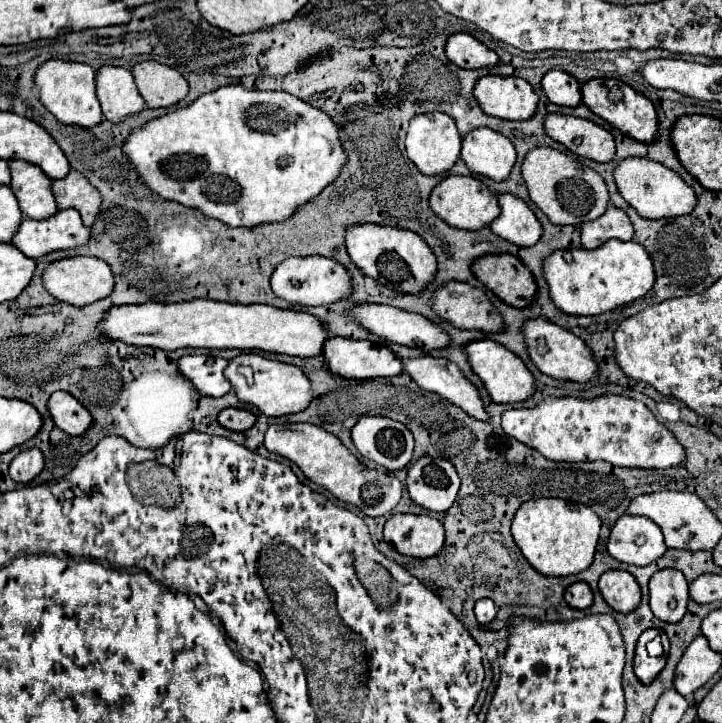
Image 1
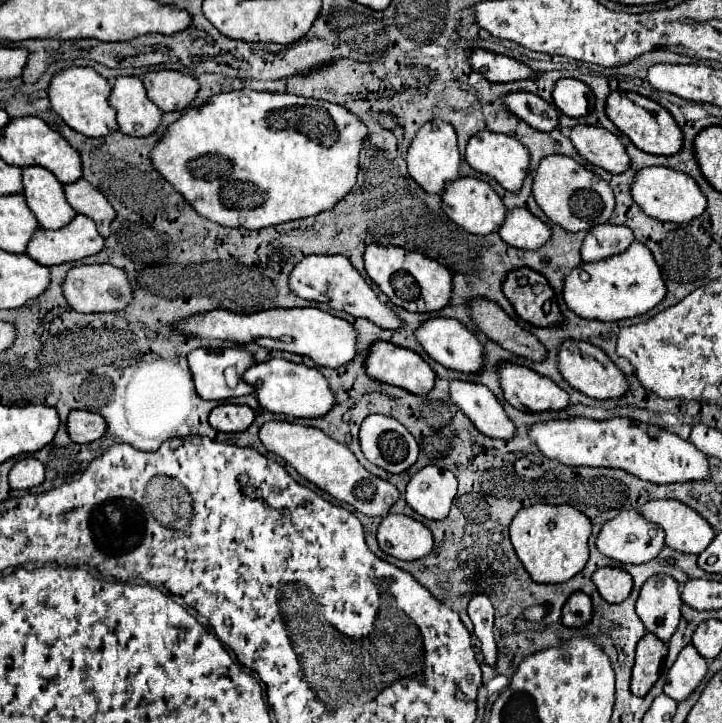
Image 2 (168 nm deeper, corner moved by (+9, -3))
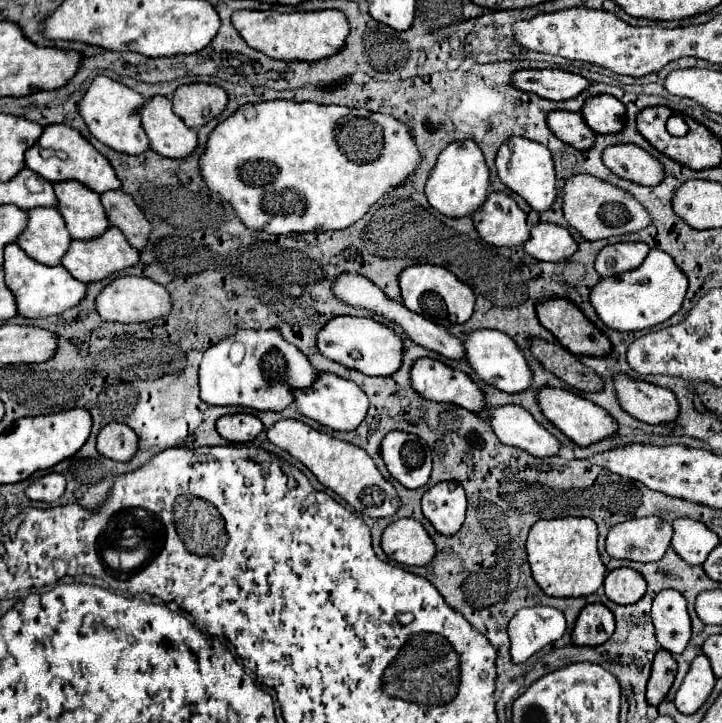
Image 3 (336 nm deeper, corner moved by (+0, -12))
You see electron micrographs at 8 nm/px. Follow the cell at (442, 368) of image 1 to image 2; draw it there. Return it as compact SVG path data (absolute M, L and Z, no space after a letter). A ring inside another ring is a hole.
M450 381L450 401L474 423L474 427L486 437L510 439L514 435L514 423L506 417L498 399L488 387L472 381Z

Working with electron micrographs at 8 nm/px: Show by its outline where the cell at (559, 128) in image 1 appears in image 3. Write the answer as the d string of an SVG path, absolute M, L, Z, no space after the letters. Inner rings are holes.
M635 144L609 146L603 152L603 162L613 174L641 186L657 186L665 178L663 164Z

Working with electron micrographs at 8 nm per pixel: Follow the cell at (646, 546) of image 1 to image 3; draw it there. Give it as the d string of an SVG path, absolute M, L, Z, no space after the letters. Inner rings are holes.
M649 516L615 524L607 534L607 554L635 562L657 562L671 544L673 528L669 522Z

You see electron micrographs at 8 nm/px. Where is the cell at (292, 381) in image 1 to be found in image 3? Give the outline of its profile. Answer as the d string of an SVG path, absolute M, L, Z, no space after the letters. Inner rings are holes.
M325 372L319 376L319 380L315 380L311 388L295 392L295 406L303 416L317 420L319 424L331 430L355 430L367 416L369 400L367 400L367 394L351 380L343 380L335 374Z

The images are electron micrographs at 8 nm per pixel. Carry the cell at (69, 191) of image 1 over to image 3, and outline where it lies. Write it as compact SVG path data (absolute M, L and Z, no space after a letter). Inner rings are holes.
M111 190L101 194L101 198L111 226L117 226L135 248L147 248L151 222L143 216L143 210L135 204L133 196L121 190Z

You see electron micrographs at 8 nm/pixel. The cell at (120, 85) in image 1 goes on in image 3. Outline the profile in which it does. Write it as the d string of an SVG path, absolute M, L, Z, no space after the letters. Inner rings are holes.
M155 96L145 102L141 122L151 140L151 150L165 158L187 158L199 144L197 132L175 116L173 104L165 96Z

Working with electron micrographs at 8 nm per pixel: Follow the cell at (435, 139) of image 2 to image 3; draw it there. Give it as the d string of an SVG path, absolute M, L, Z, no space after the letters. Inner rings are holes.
M471 140L453 142L439 154L437 166L433 168L427 180L425 194L427 194L429 204L435 210L443 212L445 216L451 216L451 218L471 216L483 204L483 200L487 200L489 178L491 178L491 172L485 164L485 156L481 148Z

